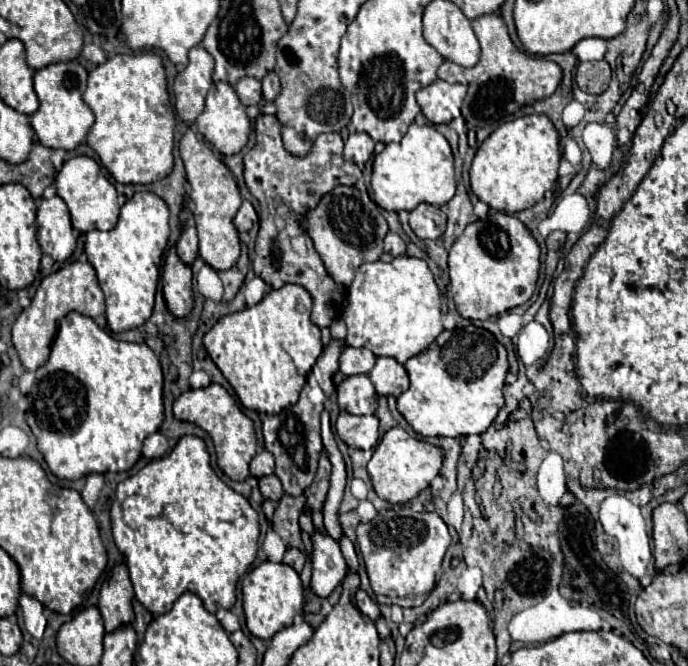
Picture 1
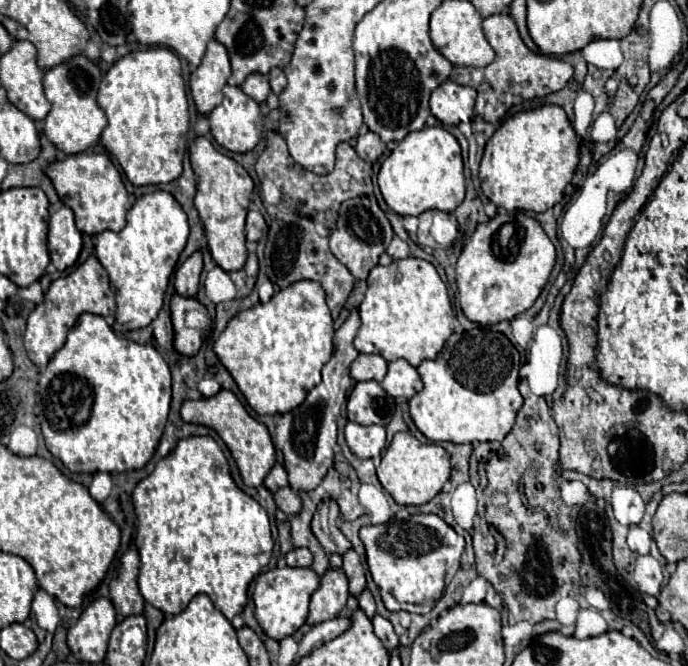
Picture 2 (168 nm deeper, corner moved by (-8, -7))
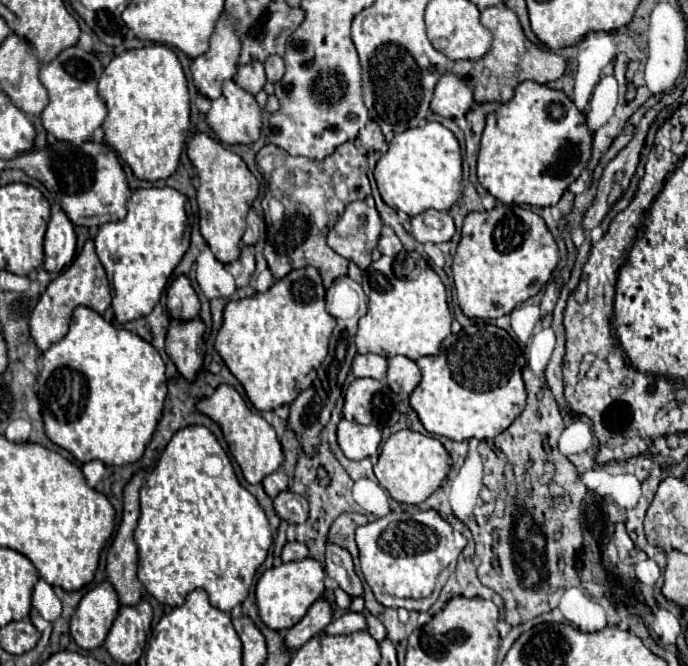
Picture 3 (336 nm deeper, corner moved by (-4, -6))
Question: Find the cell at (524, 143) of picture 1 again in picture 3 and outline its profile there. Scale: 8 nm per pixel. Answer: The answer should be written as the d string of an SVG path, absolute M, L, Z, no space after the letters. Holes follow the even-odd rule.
M523 82L509 102L487 116L477 160L479 184L503 204L555 206L567 186L585 170L591 158L591 140L585 116L563 92Z

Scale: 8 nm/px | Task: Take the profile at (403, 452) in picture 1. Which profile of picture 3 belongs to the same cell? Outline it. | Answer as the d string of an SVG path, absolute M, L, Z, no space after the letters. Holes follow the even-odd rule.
M409 428L399 430L387 438L381 448L379 462L375 464L375 476L379 484L401 504L421 504L427 500L447 478L449 454L443 444L433 436L423 436Z

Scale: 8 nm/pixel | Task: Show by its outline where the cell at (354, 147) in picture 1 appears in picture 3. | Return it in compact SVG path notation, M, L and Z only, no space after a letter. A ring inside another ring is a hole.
M369 122L358 134L361 146L365 148L365 152L380 151L385 144L385 137L376 122Z

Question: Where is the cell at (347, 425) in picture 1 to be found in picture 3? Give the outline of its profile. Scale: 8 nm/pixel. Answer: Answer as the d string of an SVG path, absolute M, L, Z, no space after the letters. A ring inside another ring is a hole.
M343 418L337 428L337 440L349 460L363 460L377 454L381 444L381 430L373 424L363 426Z

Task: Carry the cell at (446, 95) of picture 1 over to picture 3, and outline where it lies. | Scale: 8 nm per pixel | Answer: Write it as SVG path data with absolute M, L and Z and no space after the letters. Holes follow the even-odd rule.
M447 72L439 78L431 100L431 110L443 118L463 118L473 104L473 92L455 74Z

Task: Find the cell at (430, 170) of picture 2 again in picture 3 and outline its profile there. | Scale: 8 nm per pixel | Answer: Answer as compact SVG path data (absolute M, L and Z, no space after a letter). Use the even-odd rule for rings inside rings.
M439 122L397 134L373 172L381 198L393 210L417 216L429 208L449 210L461 196L461 148L451 130Z

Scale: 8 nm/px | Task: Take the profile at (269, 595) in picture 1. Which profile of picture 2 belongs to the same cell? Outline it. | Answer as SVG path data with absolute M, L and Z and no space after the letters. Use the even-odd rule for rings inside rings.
M275 567L261 573L255 581L253 601L255 601L255 617L263 631L281 641L287 635L293 635L307 619L309 599L313 591L319 589L319 575L311 567Z

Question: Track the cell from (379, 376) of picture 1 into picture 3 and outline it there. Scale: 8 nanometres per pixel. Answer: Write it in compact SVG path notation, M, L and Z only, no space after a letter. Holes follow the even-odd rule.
M395 356L389 360L387 386L393 388L393 392L411 394L419 382L421 382L421 372L413 360L405 356Z

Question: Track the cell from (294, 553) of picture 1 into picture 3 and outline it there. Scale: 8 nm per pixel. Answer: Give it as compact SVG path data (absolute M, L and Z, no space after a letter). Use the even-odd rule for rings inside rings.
M287 542L283 546L283 552L281 552L281 560L283 562L293 562L293 560L305 560L309 556L309 550L305 548L305 544L301 542Z

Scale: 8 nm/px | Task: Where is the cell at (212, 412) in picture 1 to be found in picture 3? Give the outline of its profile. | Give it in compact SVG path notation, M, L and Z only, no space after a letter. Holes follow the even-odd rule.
M221 384L213 396L199 400L195 408L201 414L207 414L211 420L215 420L221 426L225 442L227 442L233 458L241 466L243 478L249 484L261 484L261 480L265 476L279 470L279 466L283 464L283 450L281 450L281 444L275 436L275 430L259 414L255 414L247 408L245 400L241 398L241 394L233 386Z

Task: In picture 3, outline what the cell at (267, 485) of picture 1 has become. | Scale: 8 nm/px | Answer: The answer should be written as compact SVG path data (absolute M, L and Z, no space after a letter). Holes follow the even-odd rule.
M285 490L285 492L279 492L275 498L273 498L273 504L275 504L275 512L279 518L287 520L289 524L301 524L307 520L307 514L309 514L309 508L307 508L307 500L291 490Z

